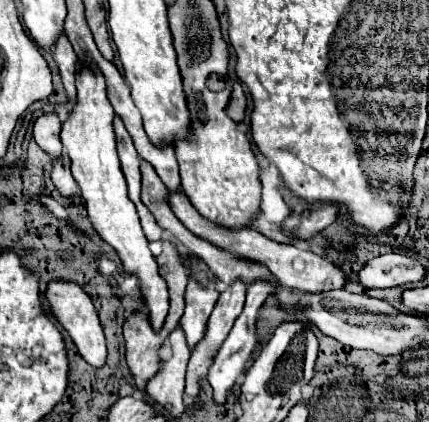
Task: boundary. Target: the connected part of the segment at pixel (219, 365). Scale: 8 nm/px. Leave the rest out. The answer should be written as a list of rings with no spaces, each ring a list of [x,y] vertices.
[[[259,280],[259,282],[255,282],[253,286],[249,286],[249,288],[247,288],[245,308],[243,308],[241,316],[235,320],[233,330],[229,332],[227,340],[223,342],[223,346],[221,346],[221,350],[219,350],[219,354],[217,354],[217,358],[215,358],[213,366],[211,366],[211,370],[209,370],[207,380],[209,380],[209,384],[213,386],[215,400],[217,400],[217,402],[221,402],[221,404],[225,402],[225,398],[227,398],[229,390],[233,388],[233,384],[237,382],[237,378],[243,374],[243,370],[245,370],[247,362],[253,358],[253,350],[255,350],[255,346],[257,346],[255,320],[257,320],[257,312],[259,312],[259,308],[261,308],[261,304],[265,302],[265,298],[269,296],[269,292],[271,292],[271,288],[269,288],[263,280]]]

